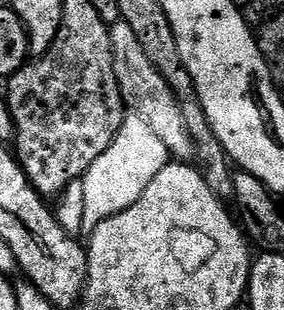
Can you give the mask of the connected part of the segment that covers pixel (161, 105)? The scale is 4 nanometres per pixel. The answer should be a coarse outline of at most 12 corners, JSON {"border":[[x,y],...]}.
{"border":[[112,23],[124,107],[174,159],[193,158],[179,103],[129,24]]}

